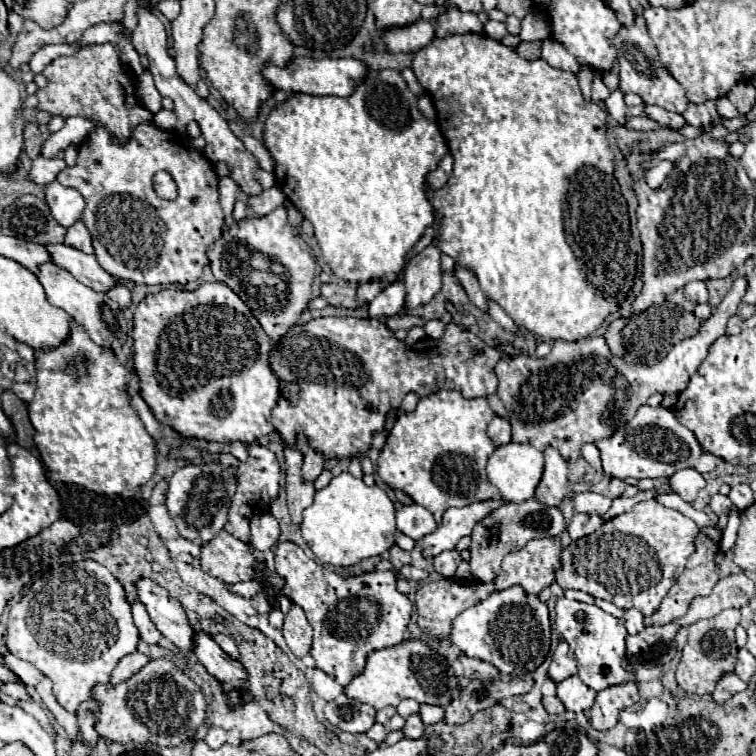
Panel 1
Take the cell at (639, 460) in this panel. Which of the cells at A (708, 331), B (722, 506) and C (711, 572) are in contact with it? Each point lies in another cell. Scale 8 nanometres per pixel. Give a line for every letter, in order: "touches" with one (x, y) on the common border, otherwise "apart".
A: touches (622, 426)
B: apart
C: apart

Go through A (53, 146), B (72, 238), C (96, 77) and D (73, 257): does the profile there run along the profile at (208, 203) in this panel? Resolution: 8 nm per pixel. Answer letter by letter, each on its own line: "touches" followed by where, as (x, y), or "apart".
A: touches (85, 137)
B: touches (90, 235)
C: touches (130, 136)
D: touches (104, 268)

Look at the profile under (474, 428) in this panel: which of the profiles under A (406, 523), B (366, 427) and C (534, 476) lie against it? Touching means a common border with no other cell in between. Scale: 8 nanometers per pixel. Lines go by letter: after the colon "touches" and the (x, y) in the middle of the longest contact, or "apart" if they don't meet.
A: touches (427, 509)
B: touches (453, 389)
C: touches (487, 475)

